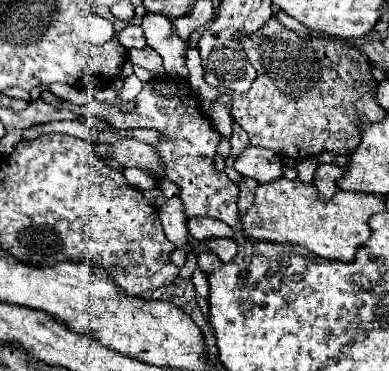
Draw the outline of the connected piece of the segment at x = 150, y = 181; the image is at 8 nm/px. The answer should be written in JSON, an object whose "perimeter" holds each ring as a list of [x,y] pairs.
{"perimeter":[[[126,168],[124,170],[124,178],[130,186],[138,188],[138,190],[148,190],[148,186],[156,186],[156,178],[150,172],[144,170],[134,170],[134,168]]]}

